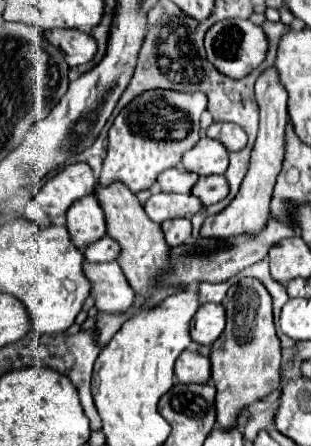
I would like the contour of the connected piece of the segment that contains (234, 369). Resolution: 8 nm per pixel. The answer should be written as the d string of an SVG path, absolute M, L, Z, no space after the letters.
M243 278L239 284L233 284L223 300L223 308L227 310L227 326L211 350L211 380L217 388L217 422L223 430L231 430L237 426L243 410L279 388L281 346L275 334L271 296L255 278Z

